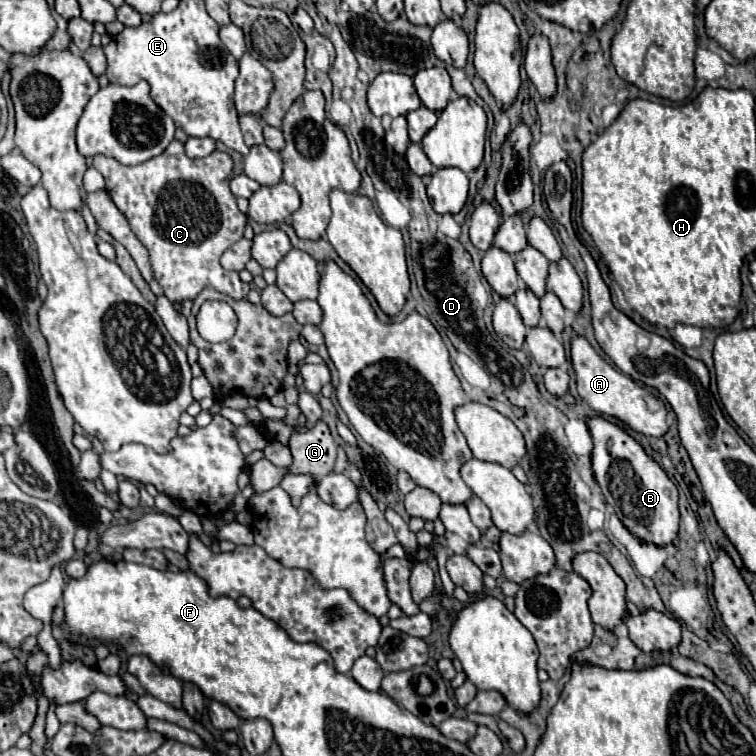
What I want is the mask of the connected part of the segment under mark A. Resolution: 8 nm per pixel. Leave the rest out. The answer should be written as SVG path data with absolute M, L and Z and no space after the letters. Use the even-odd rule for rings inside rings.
M583 336L571 338L571 362L575 368L575 378L577 378L577 392L585 404L589 404L597 414L617 418L631 430L643 436L659 438L667 432L667 408L663 400L655 398L649 390L643 386L635 384L627 374L619 372L613 368L609 362L605 362L593 346L587 342Z

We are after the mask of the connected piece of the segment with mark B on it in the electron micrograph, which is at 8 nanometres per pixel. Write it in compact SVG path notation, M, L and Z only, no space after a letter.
M597 416L589 418L587 426L593 436L593 472L597 484L615 510L625 528L645 544L667 546L677 542L679 534L679 492L677 486L667 478L661 466L645 454L645 450L617 424Z

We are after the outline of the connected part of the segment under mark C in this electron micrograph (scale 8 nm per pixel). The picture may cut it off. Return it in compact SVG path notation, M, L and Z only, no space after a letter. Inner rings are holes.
M173 140L173 142L167 146L167 152L163 152L163 154L159 154L159 156L155 156L155 158L143 162L143 164L137 164L137 166L125 166L125 164L119 164L115 158L109 158L109 156L95 156L95 158L93 158L93 166L103 174L103 178L105 178L105 190L107 190L107 194L111 196L111 200L115 202L115 206L127 216L127 220L129 220L129 224L131 224L131 230L135 232L135 236L137 236L137 238L145 244L145 248L149 250L151 266L153 266L153 272L155 272L155 280L163 286L165 296L167 296L171 302L195 300L197 294L199 294L205 286L211 286L211 288L215 288L217 292L231 296L233 300L243 300L243 298L249 294L249 290L251 290L249 284L241 282L237 272L227 272L227 270L221 268L221 264L219 264L221 254L223 254L223 252L225 252L235 240L243 238L243 228L245 228L245 224L247 224L247 216L237 208L235 196L233 196L231 190L229 190L229 178L231 178L231 170L233 170L233 160L231 160L231 156L229 156L227 152L217 152L217 150L215 150L215 152L211 152L211 154L205 156L205 158L195 158L195 160L193 160L193 158L187 158L187 156L185 156L183 144L177 142L177 140Z

